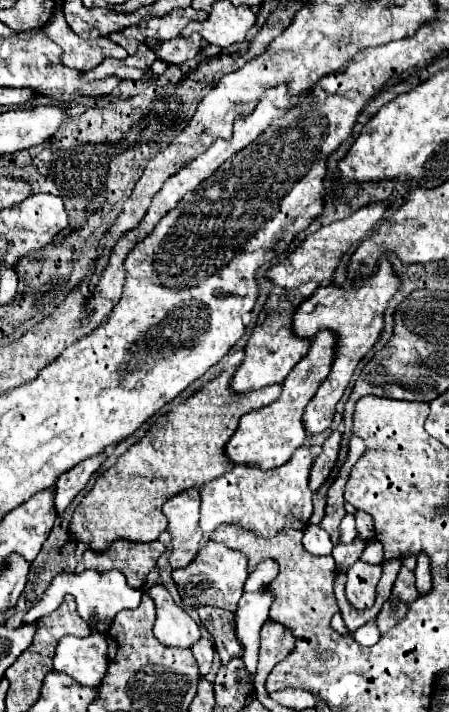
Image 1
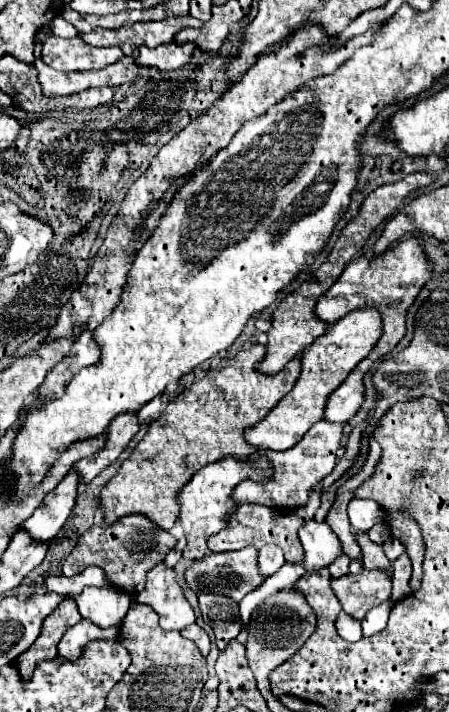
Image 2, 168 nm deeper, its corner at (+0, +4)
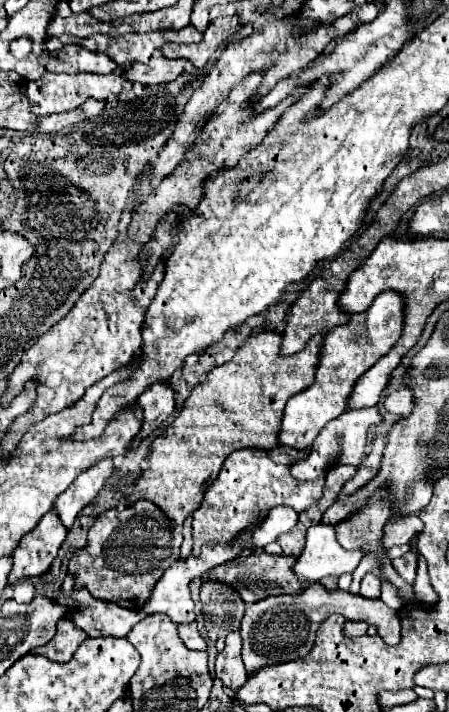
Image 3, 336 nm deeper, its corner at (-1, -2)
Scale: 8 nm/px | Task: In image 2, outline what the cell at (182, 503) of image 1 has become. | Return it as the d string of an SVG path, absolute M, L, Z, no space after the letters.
M226 456L218 462L212 462L210 466L204 466L200 472L192 476L192 480L186 484L186 488L182 488L178 496L180 522L184 526L184 536L188 540L184 558L202 560L206 556L208 536L220 532L226 526L228 516L238 508L238 504L230 500L230 492L242 480L262 480L262 476L270 476L270 460L250 460L250 458L236 458L236 456Z

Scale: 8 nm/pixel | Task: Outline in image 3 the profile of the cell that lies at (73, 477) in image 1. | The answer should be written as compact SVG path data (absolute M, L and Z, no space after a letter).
M151 386L151 390L147 390L147 394L141 394L137 398L137 406L143 412L143 424L139 434L135 436L133 446L137 446L141 442L141 438L147 438L155 428L159 428L167 416L173 412L175 400L173 400L173 388L169 386Z

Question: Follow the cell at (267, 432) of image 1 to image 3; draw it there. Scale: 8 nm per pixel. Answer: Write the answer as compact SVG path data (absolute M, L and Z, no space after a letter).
M393 292L379 294L367 312L353 314L347 324L329 330L321 344L315 380L309 388L289 398L279 430L279 442L295 450L305 450L313 444L319 430L333 418L345 412L345 400L357 378L367 372L381 356L385 356L399 340L403 328L403 298Z

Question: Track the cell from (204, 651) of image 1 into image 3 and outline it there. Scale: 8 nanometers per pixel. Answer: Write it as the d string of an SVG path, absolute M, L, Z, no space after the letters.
M191 622L191 624L187 624L187 626L179 626L179 636L181 636L181 640L183 640L191 650L207 650L207 644L205 644L205 640L201 638L195 622Z

